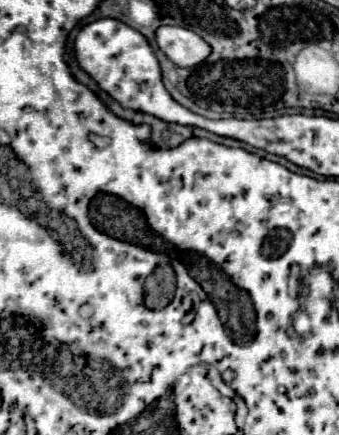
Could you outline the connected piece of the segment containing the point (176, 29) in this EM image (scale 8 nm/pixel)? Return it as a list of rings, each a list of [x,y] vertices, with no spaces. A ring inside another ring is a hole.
[[[161,26],[157,30],[157,44],[165,56],[181,68],[197,66],[211,54],[209,44],[199,34],[181,26]]]

